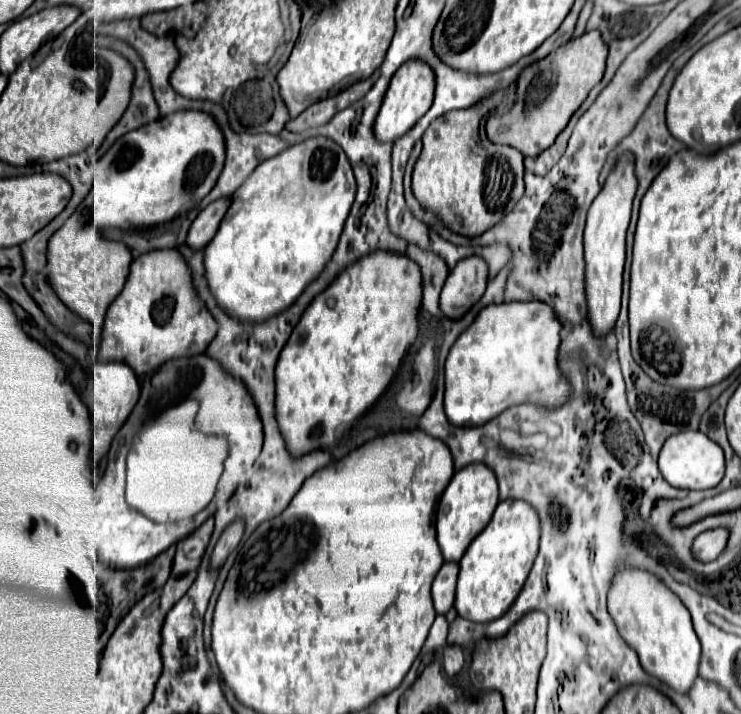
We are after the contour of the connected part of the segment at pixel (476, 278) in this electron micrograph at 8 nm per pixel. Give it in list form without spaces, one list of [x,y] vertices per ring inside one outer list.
[[[465,257],[455,269],[449,271],[449,277],[441,291],[441,311],[449,319],[461,319],[473,303],[481,299],[487,285],[487,265],[481,257]]]

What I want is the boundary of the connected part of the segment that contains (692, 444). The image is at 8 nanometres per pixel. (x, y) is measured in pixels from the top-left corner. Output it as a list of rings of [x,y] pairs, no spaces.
[[[701,431],[675,433],[667,437],[667,441],[663,443],[663,449],[659,453],[659,471],[665,477],[665,481],[673,487],[681,487],[681,489],[715,487],[725,473],[723,449]]]

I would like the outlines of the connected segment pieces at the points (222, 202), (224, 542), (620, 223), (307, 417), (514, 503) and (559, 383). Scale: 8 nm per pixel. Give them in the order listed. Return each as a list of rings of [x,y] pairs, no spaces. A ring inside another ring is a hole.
[[[217,199],[213,203],[209,203],[191,223],[189,233],[187,233],[187,245],[191,249],[203,249],[215,235],[225,211],[229,207],[229,199]]]
[[[233,521],[233,523],[221,533],[221,537],[219,537],[219,541],[217,541],[217,545],[215,545],[213,553],[211,553],[211,569],[219,569],[219,567],[225,563],[227,555],[239,545],[239,541],[241,541],[241,537],[243,537],[243,531],[245,531],[243,521]]]
[[[621,155],[615,169],[607,177],[601,193],[595,197],[585,227],[585,295],[587,313],[595,337],[607,335],[619,317],[621,309],[621,275],[625,263],[625,233],[631,217],[631,203],[637,191],[631,155]]]
[[[375,251],[369,253],[367,257],[361,257],[359,261],[355,261],[353,265],[345,267],[337,279],[323,291],[319,293],[309,307],[305,309],[305,313],[301,315],[299,323],[295,325],[289,341],[285,343],[285,349],[279,353],[277,359],[277,367],[275,367],[275,419],[277,425],[281,429],[281,435],[285,439],[287,451],[291,451],[291,457],[303,457],[311,451],[317,449],[329,449],[333,443],[337,442],[336,429],[340,429],[341,423],[344,423],[342,429],[352,427],[353,421],[371,409],[379,398],[385,393],[388,386],[396,376],[401,361],[409,350],[409,345],[415,341],[417,337],[417,309],[421,305],[421,289],[419,289],[419,267],[415,265],[415,261],[411,261],[407,255],[399,255],[399,253],[387,253],[387,251]],[[327,299],[335,299],[335,307],[327,305]]]
[[[505,499],[497,505],[489,525],[471,541],[459,561],[459,579],[455,593],[455,609],[459,617],[489,623],[499,619],[517,599],[539,549],[539,515],[535,509],[517,499]]]
[[[513,301],[513,303],[491,303],[481,309],[475,321],[457,337],[445,359],[445,415],[451,425],[475,427],[491,421],[511,405],[525,401],[557,407],[569,397],[569,383],[557,369],[557,347],[559,347],[559,319],[553,309],[543,301]]]

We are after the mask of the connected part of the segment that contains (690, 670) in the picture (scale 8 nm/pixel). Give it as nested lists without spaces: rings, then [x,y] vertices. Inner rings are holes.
[[[623,569],[609,589],[607,607],[621,637],[637,651],[641,667],[677,693],[687,693],[699,675],[701,643],[681,599],[655,575],[641,569]]]

